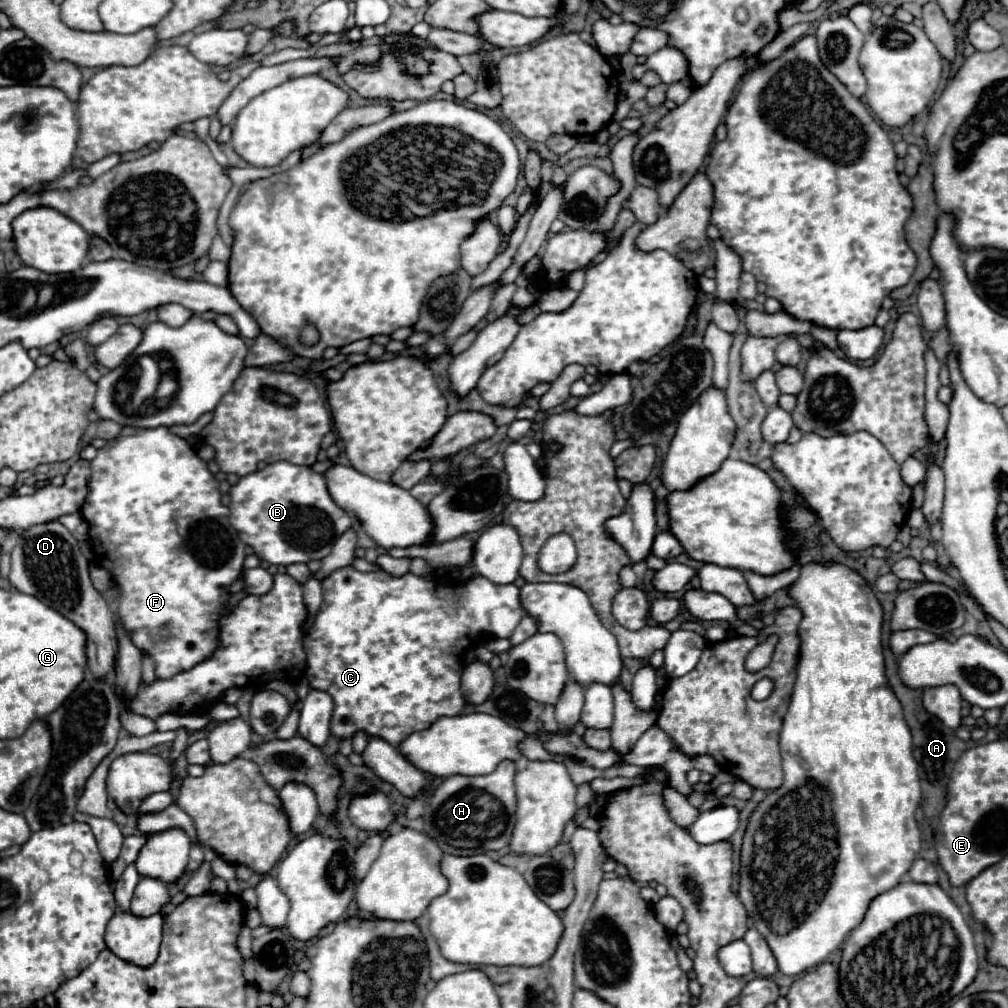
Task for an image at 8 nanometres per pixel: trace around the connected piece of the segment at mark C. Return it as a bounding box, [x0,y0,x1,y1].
[305,566,525,746]

